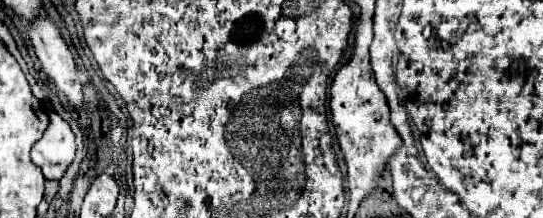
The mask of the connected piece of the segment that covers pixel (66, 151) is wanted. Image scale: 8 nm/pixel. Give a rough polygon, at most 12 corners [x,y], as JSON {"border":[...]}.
{"border":[[57,112],[31,160],[45,178],[59,178],[75,156],[75,136]]}

